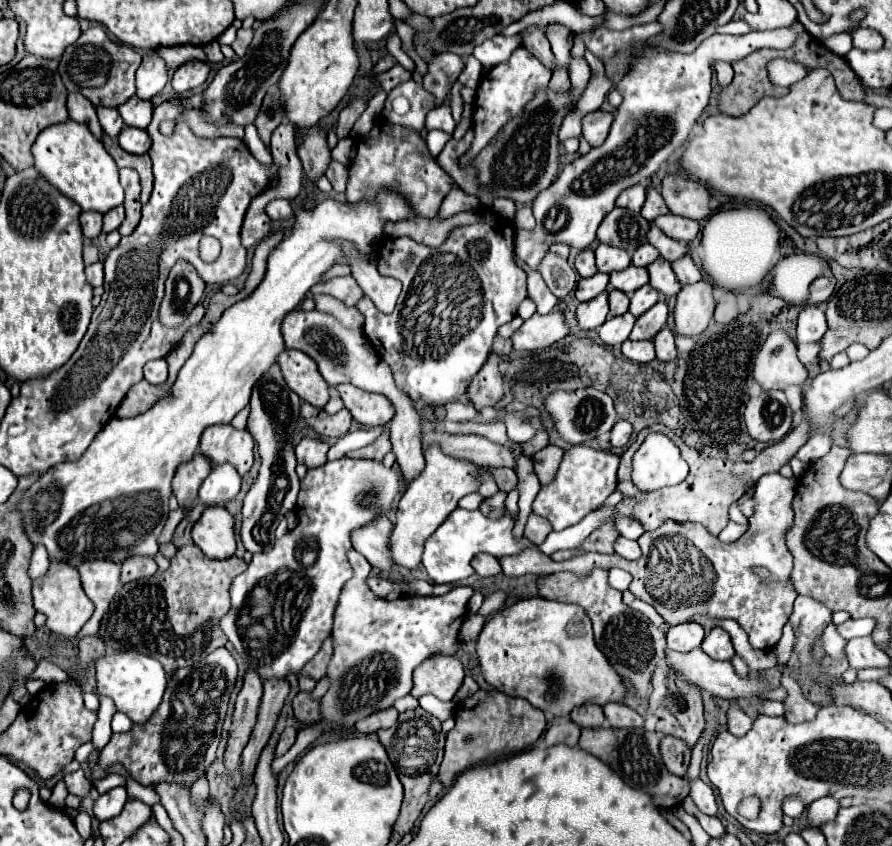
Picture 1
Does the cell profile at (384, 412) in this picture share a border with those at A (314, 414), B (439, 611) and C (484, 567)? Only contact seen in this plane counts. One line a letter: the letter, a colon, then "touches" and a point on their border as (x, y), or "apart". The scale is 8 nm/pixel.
A: touches (349, 413)
B: apart
C: apart

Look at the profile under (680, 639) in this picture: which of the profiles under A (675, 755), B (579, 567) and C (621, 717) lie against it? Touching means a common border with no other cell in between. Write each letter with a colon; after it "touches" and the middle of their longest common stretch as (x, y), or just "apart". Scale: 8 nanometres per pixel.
A: apart
B: touches (680, 623)
C: apart

